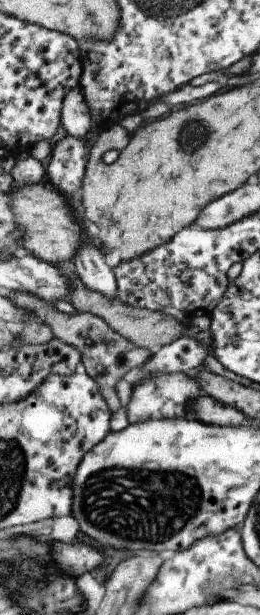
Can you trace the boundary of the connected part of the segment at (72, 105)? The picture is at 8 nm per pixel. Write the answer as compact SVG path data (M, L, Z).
M80 87L71 89L61 107L61 125L68 134L85 136L92 127L88 104Z

